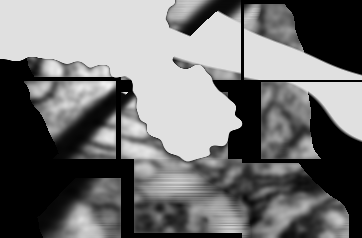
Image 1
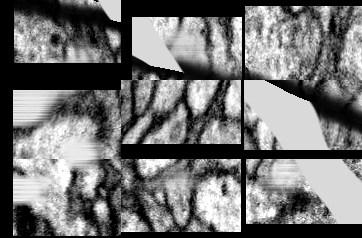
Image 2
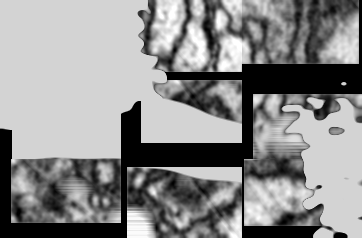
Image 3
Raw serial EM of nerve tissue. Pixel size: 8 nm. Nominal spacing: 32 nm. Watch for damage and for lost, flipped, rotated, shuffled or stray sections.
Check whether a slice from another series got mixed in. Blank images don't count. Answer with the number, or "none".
none

